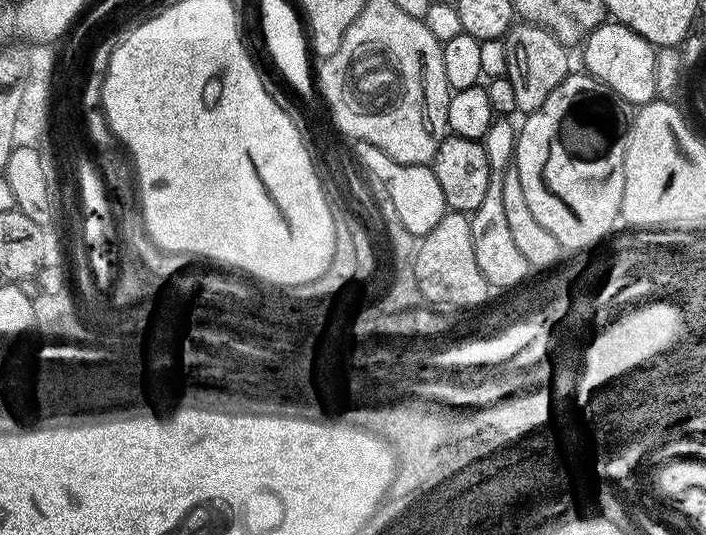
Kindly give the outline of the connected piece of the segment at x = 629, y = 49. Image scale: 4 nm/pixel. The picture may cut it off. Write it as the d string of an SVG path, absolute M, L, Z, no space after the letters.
M605 22L598 25L582 45L587 75L602 81L611 90L621 96L629 106L650 104L657 99L654 82L656 48L646 38L624 24Z

